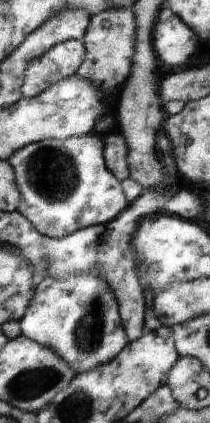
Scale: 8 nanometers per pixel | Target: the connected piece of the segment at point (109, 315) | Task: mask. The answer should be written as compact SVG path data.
M100 274L45 278L20 324L22 334L56 350L78 375L114 362L131 343L122 318L121 302L110 282Z

